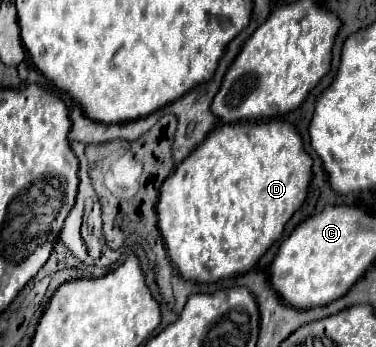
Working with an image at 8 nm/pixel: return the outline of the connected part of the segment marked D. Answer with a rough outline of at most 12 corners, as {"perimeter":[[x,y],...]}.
{"perimeter":[[292,123],[216,127],[164,181],[184,279],[250,271],[302,207]]}

